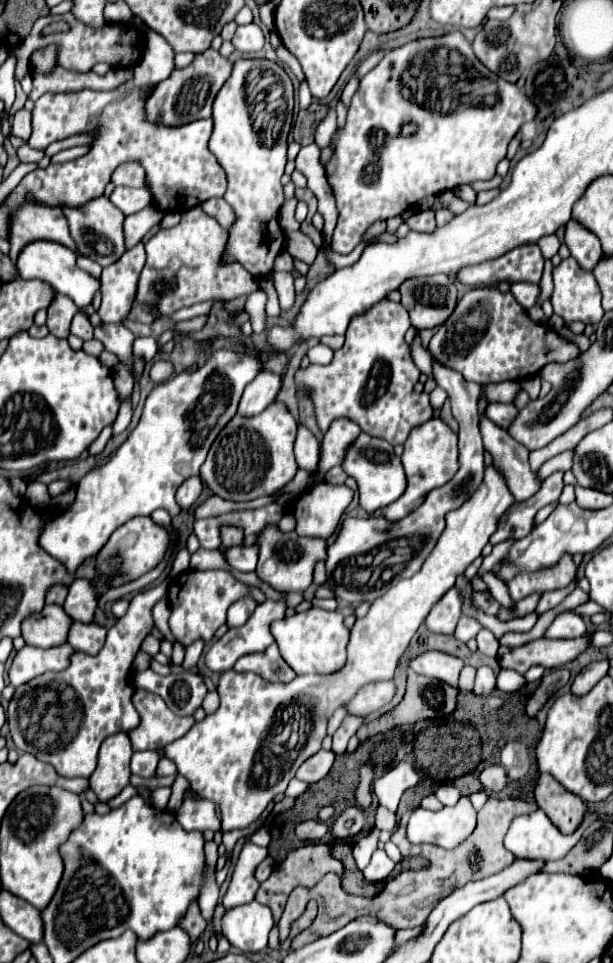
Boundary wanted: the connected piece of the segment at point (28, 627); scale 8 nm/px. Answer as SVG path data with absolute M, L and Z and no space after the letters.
M46 604L40 612L30 614L22 622L22 638L36 648L52 648L64 644L68 638L68 624L72 618L58 604Z

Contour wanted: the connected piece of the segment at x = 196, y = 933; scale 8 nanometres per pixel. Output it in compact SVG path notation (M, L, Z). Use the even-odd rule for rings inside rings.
M196 900L188 906L186 914L180 918L178 924L180 924L178 928L182 928L182 930L190 936L190 942L192 942L192 944L200 938L200 934L202 934L204 928L206 928L206 920L202 918L202 914L200 914L200 906L198 906Z

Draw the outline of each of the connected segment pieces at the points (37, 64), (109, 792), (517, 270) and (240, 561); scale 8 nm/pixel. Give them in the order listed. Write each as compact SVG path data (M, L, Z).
M50 46L50 48L46 48L46 50L36 52L36 54L32 56L30 64L32 64L34 74L48 72L52 66L56 66L56 48L54 48L54 46Z
M112 734L102 742L98 768L88 778L100 802L108 802L129 785L131 756L130 742L120 740L120 734Z
M536 244L518 246L500 258L486 260L472 268L464 268L458 276L460 282L472 286L492 286L502 280L508 282L534 282L538 284L544 270L544 258Z
M240 546L226 550L226 560L240 572L254 572L258 560L258 546Z

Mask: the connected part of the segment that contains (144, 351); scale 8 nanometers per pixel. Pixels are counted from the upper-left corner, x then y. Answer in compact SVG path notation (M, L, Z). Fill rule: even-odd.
M152 336L136 338L132 348L134 348L132 352L134 352L136 356L142 356L142 358L146 358L146 362L150 362L150 360L154 358L154 354L157 354L159 350L157 341Z

